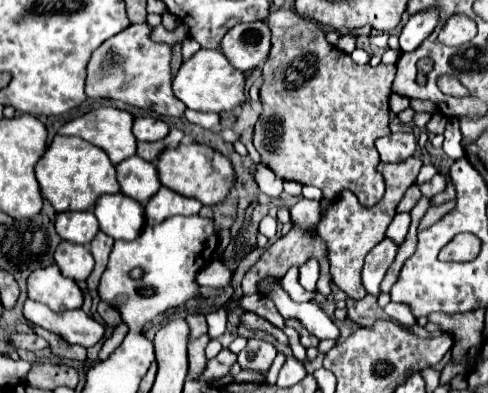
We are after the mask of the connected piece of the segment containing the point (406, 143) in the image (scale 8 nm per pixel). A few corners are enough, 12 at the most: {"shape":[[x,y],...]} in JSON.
{"shape":[[412,132],[376,140],[380,162],[402,162],[416,152]]}

